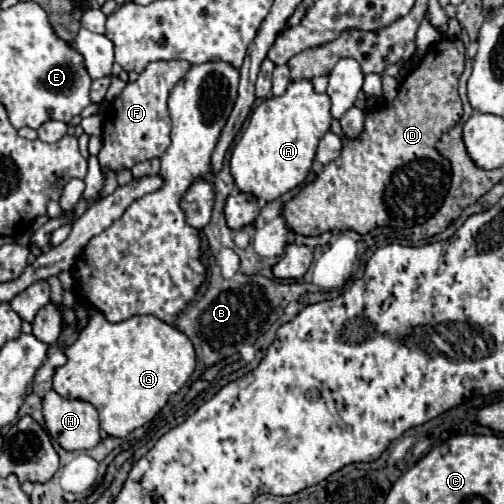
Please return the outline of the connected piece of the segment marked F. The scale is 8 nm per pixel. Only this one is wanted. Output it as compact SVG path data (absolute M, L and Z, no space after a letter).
M149 62L135 82L127 82L123 92L107 106L103 122L103 148L99 152L101 168L133 168L137 162L161 158L171 144L171 120L167 114L167 96L171 88L187 74L189 62Z

